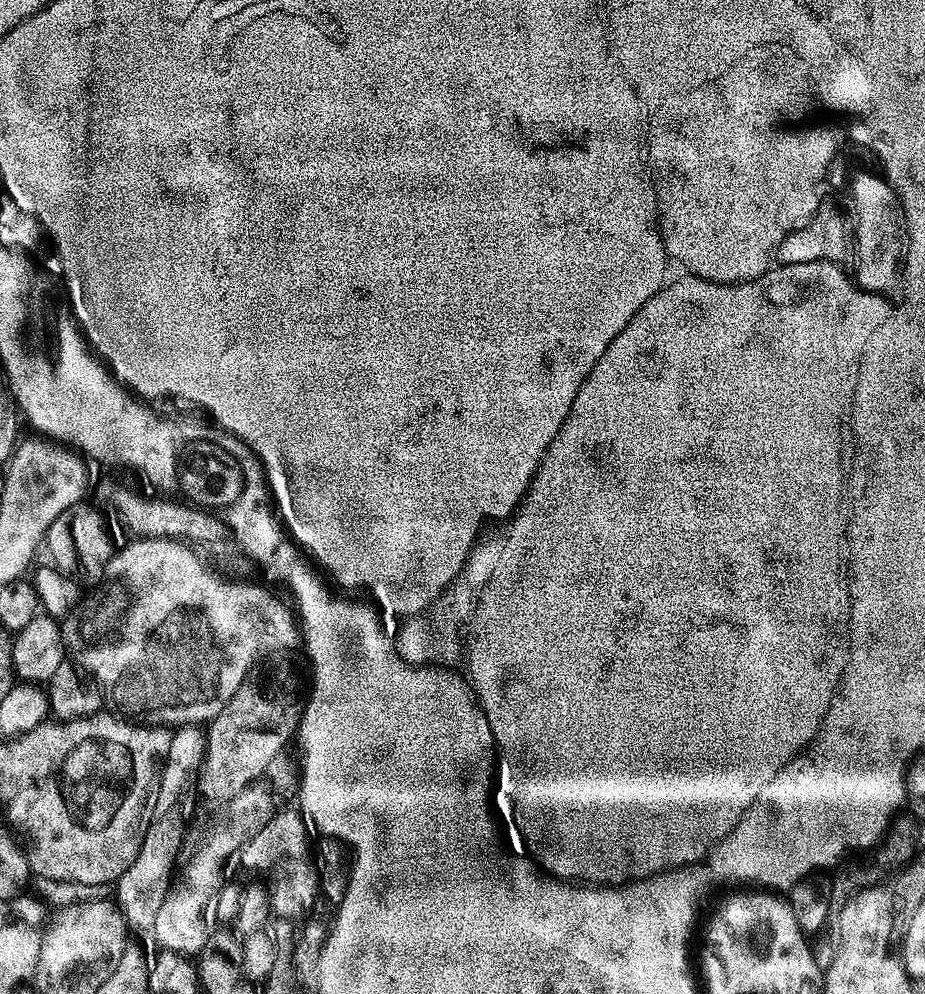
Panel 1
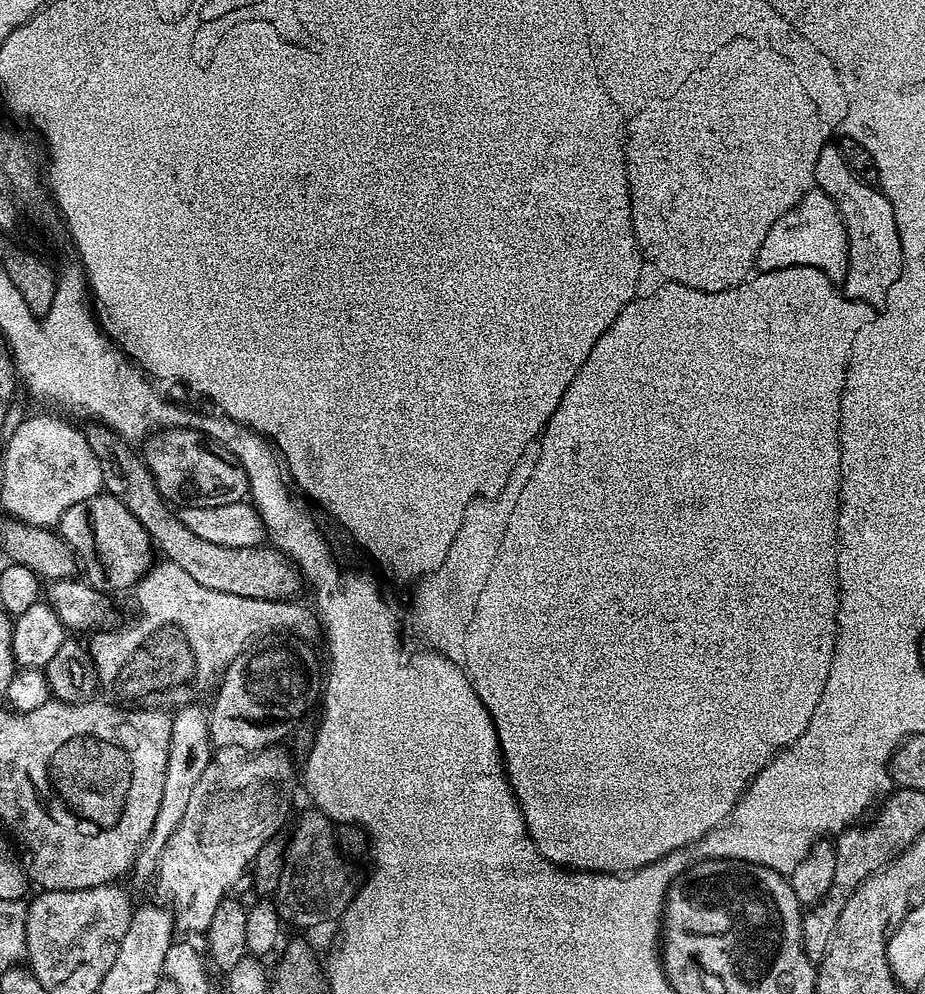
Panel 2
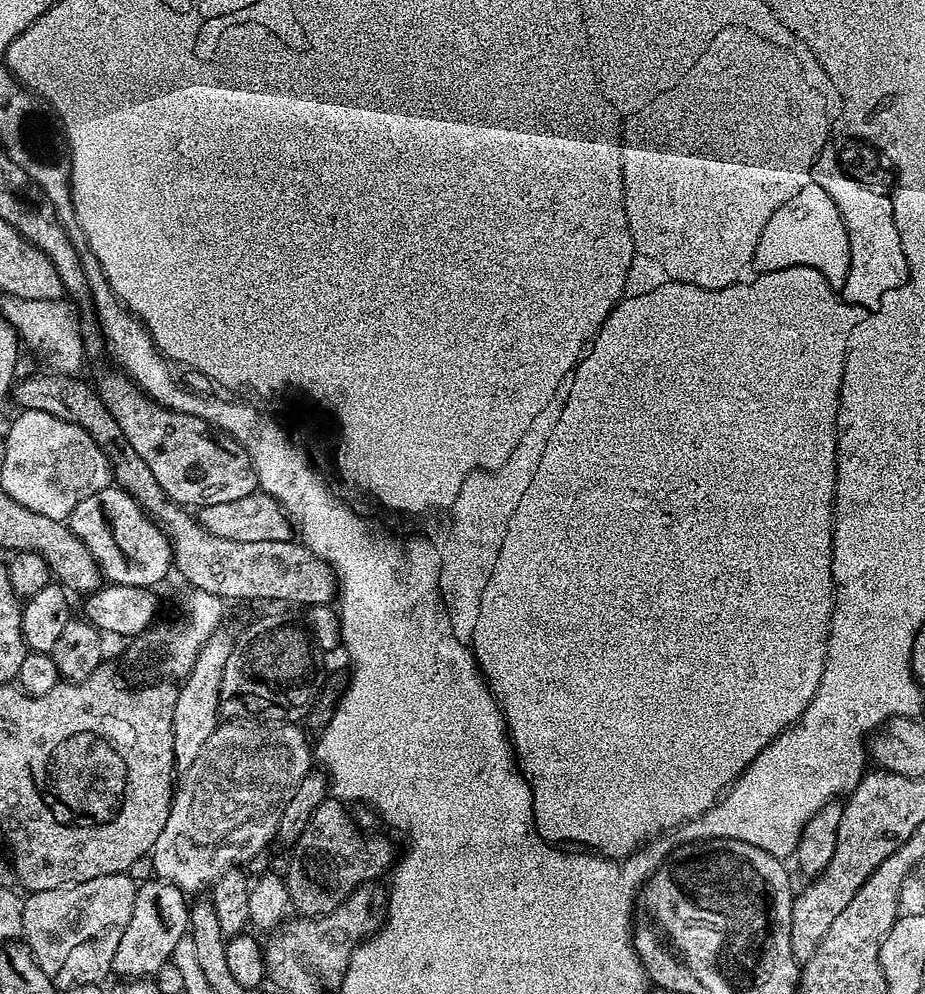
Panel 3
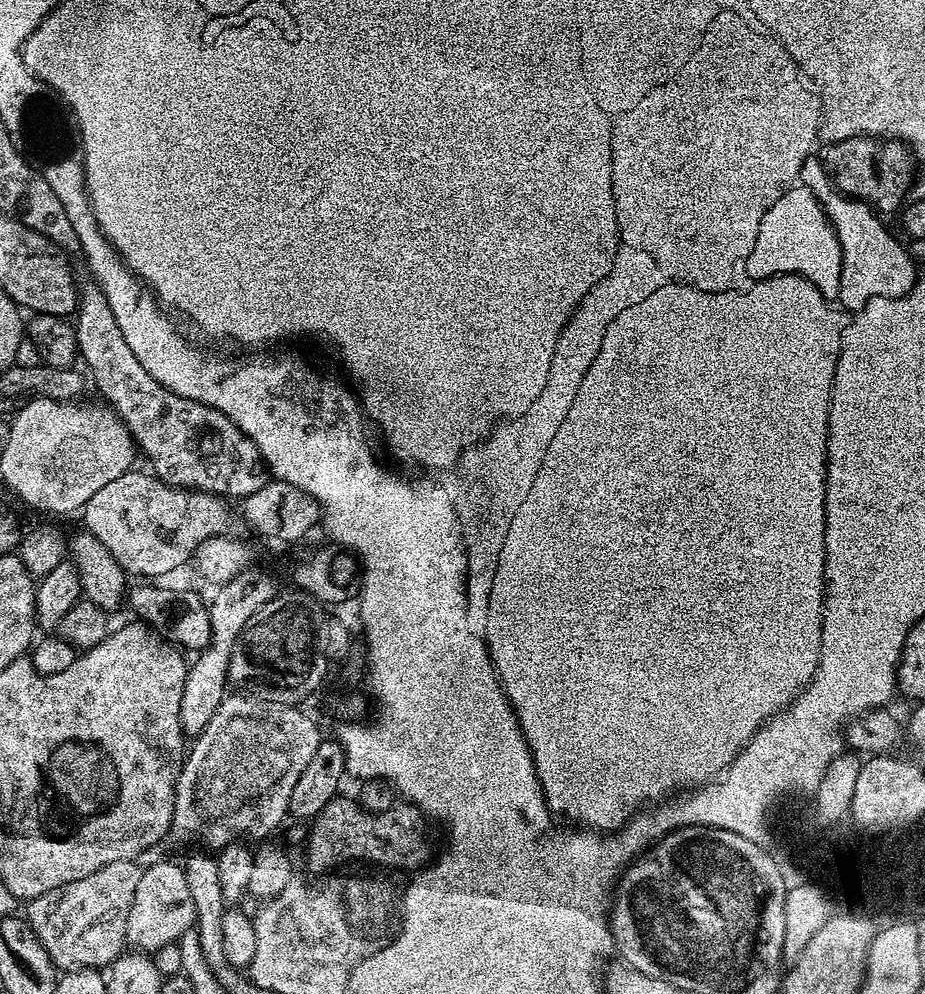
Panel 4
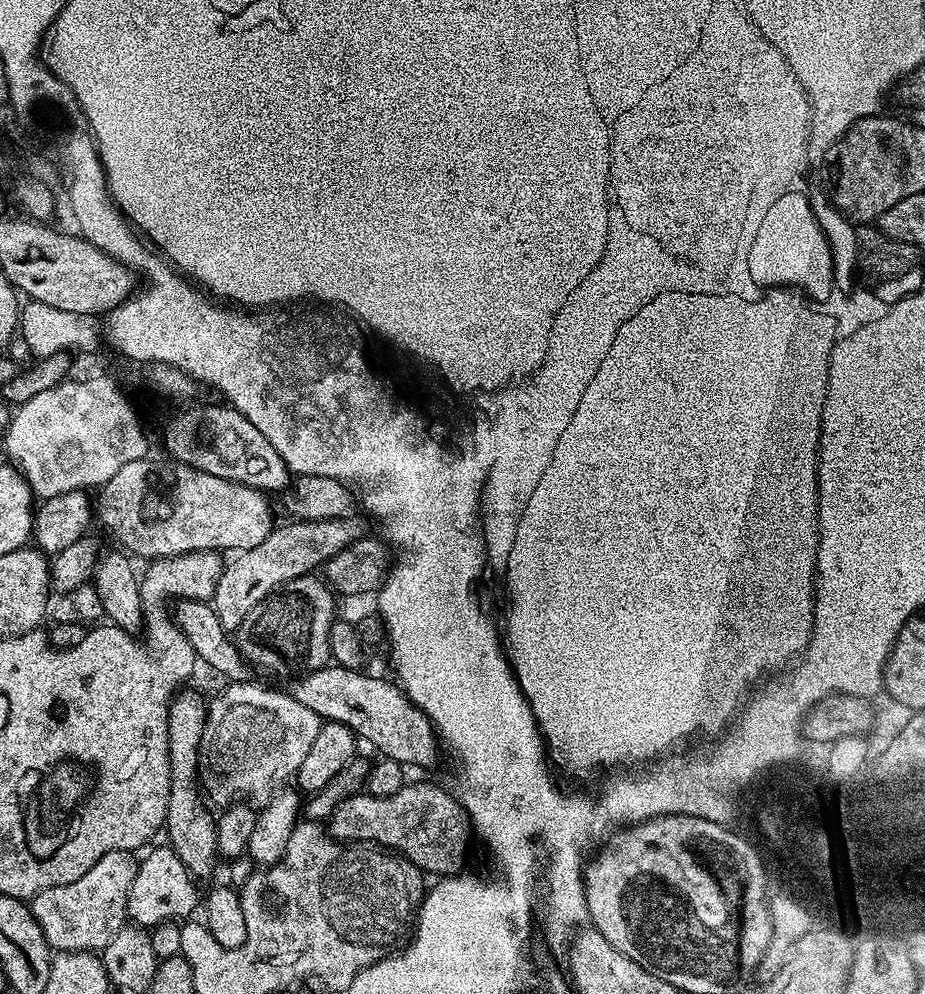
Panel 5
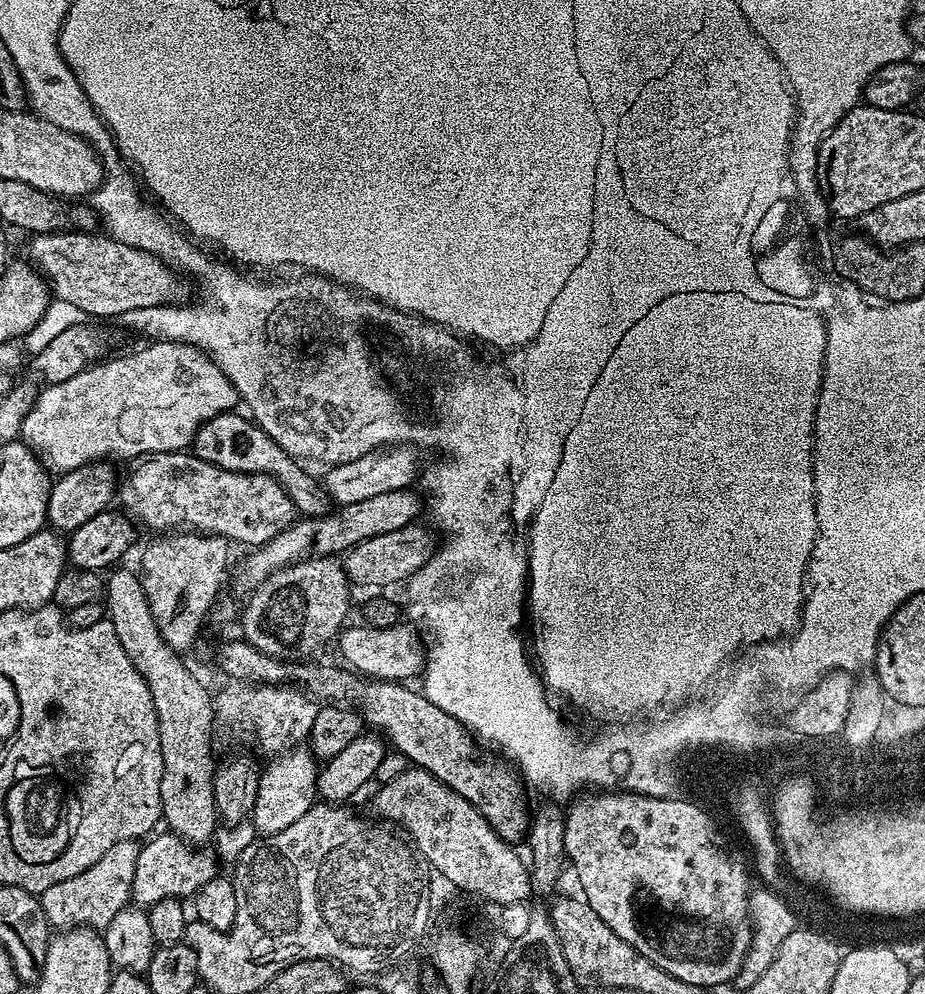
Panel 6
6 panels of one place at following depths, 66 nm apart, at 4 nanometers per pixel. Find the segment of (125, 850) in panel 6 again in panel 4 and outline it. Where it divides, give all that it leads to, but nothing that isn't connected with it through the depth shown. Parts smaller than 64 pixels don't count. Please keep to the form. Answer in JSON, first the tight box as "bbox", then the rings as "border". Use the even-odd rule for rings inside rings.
{"bbox":[27,860,142,970],"border":[[[136,860],[110,862],[102,866],[102,870],[94,870],[94,874],[86,874],[86,878],[78,878],[78,882],[66,882],[66,886],[58,886],[58,890],[46,890],[46,894],[38,894],[38,898],[27,901],[28,925],[34,930],[38,942],[42,944],[57,969],[104,970],[125,951],[126,918],[130,918],[130,906],[134,906],[134,890],[138,890],[138,878],[142,871],[141,865],[138,865]]]}

